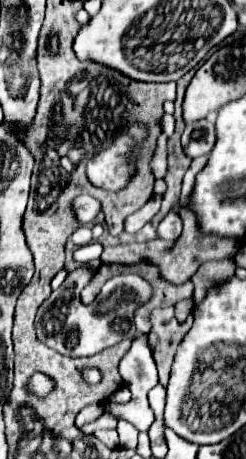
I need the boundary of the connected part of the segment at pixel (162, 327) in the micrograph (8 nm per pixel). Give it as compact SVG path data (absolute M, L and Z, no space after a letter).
M151 315L151 323L153 323L153 329L149 333L149 347L153 349L151 353L159 369L159 383L167 385L177 343L191 329L193 317L189 315L187 321L179 323L175 315Z

